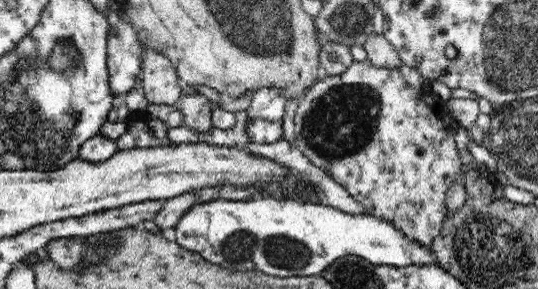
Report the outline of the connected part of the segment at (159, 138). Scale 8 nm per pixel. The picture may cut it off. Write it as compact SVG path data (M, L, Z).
M133 111L128 114L129 127L115 140L118 151L135 148L163 147L173 144L168 137L170 129L147 111Z

